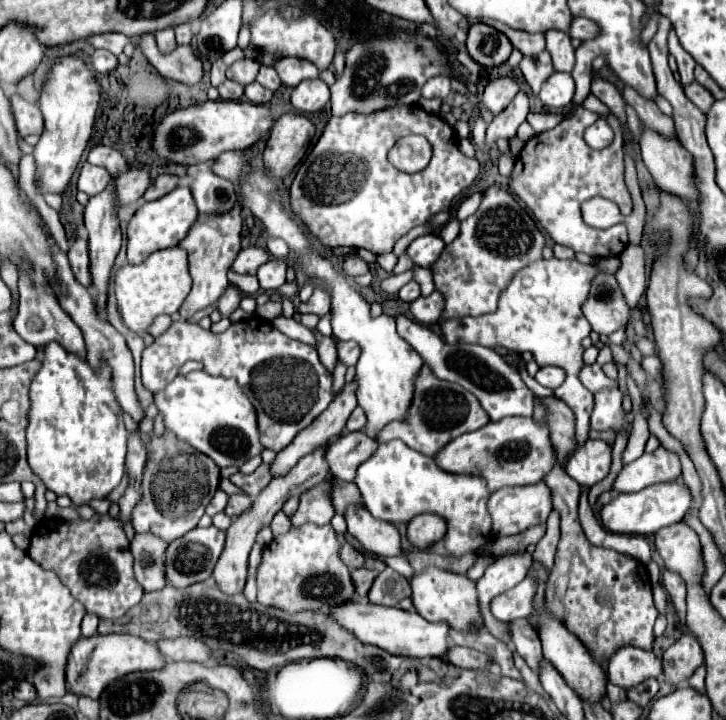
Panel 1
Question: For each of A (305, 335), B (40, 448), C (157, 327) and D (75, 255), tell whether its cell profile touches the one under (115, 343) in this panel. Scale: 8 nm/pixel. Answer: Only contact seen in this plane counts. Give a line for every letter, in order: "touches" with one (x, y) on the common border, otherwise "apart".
A: apart
B: touches (111, 386)
C: apart
D: touches (74, 274)

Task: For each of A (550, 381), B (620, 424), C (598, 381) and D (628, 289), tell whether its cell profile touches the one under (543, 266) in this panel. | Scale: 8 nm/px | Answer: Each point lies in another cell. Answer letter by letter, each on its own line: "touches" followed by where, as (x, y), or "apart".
A: touches (561, 370)
B: touches (591, 411)
C: touches (582, 382)
D: touches (618, 266)

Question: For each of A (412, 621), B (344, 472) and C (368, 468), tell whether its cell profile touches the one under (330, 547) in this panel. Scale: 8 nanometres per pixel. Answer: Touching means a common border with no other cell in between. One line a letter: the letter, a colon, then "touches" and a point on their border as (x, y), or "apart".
A: touches (341, 603)
B: apart
C: apart

